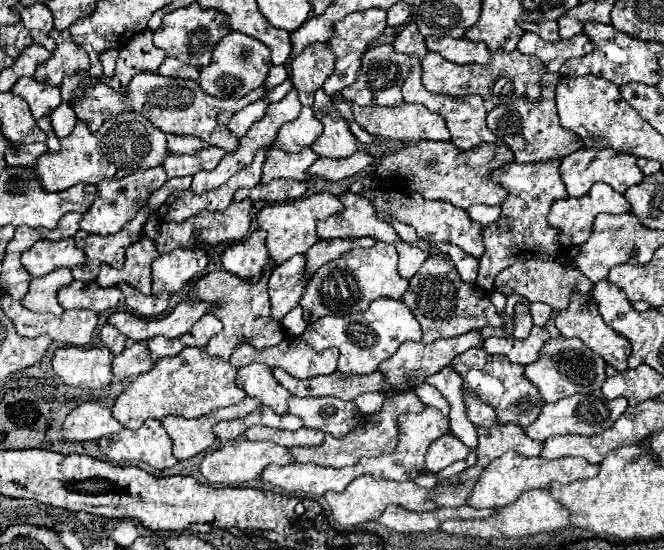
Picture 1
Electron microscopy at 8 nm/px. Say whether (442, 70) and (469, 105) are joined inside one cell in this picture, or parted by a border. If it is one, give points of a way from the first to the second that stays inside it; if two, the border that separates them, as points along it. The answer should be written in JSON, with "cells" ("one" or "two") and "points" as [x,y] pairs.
{"cells":"two","points":[[422,59],[423,72],[421,83],[430,92],[455,97],[482,96],[488,107]]}

